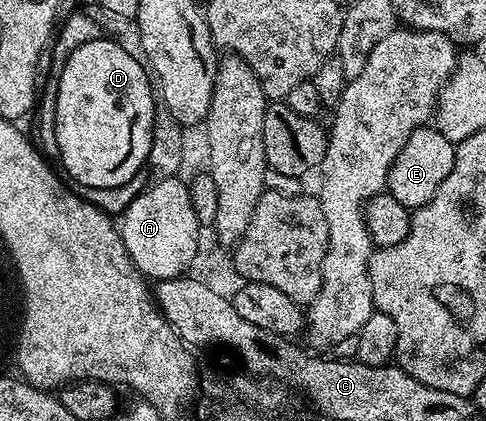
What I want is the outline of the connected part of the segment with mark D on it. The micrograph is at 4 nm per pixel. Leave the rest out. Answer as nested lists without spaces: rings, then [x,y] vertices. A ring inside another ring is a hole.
[[[101,35],[95,41],[82,44],[66,59],[58,79],[56,138],[59,164],[64,164],[75,184],[106,188],[122,186],[128,179],[133,179],[136,172],[143,170],[149,160],[151,127],[157,104],[154,81],[146,65],[124,51],[115,39]]]

